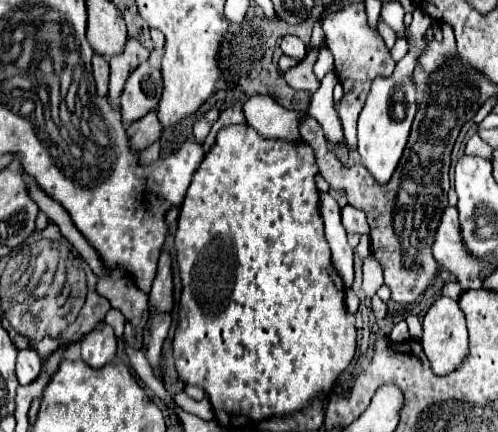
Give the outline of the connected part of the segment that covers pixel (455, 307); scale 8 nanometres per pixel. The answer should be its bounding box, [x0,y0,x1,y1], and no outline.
[421,297,469,375]

